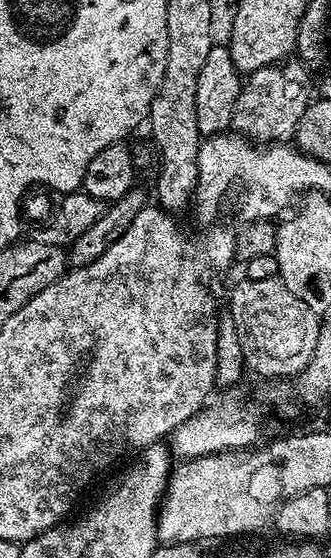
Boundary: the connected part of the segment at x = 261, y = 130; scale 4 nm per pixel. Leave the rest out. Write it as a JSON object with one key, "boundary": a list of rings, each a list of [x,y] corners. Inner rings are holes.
{"boundary":[[[283,60],[277,66],[265,66],[249,74],[243,81],[242,91],[236,100],[233,129],[258,144],[289,143],[298,130],[300,116],[304,116],[304,112],[310,107],[312,101],[309,73],[311,74],[311,71],[305,62],[301,60]]]}

